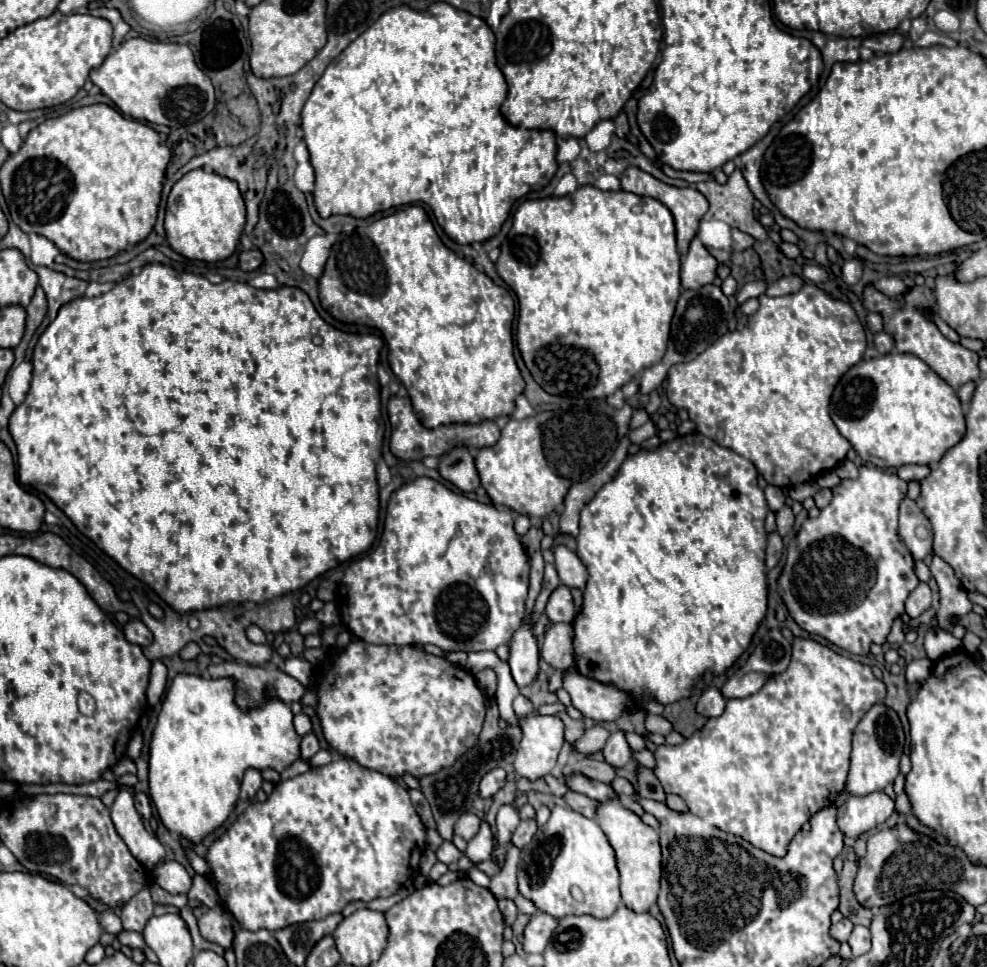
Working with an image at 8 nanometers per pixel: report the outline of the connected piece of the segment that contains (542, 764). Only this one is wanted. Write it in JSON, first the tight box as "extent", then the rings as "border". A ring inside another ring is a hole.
{"extent":[514,716,564,782],"border":[[[532,716],[520,724],[524,736],[514,760],[518,776],[534,782],[550,774],[564,744],[564,724],[556,716]]]}

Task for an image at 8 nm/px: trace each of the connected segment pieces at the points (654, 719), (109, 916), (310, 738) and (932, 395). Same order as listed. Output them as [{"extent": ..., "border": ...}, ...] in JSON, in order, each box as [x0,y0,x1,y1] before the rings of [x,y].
[{"extent":[646,714,672,736],"border":[[[648,714],[648,716],[646,716],[646,730],[648,730],[648,732],[654,732],[654,734],[666,736],[666,734],[672,732],[672,724],[670,724],[666,718],[662,718],[662,716],[652,716],[652,714]]]},{"extent":[100,910,122,936],"border":[[[108,910],[106,914],[102,914],[102,916],[100,916],[100,926],[104,928],[104,932],[114,934],[114,936],[118,936],[118,934],[122,932],[120,918],[116,916],[116,912],[114,912],[114,910]]]},{"extent":[300,734,320,762],"border":[[[306,734],[306,736],[302,738],[302,744],[300,744],[300,758],[302,758],[304,762],[308,762],[318,750],[320,750],[320,746],[318,746],[316,736],[314,736],[314,734]]]},{"extent":[830,354,964,468],"border":[[[886,354],[872,360],[862,360],[860,364],[852,366],[838,382],[832,404],[830,404],[830,418],[840,430],[840,434],[852,444],[856,454],[878,468],[900,468],[906,464],[928,466],[938,462],[946,450],[956,446],[964,432],[964,414],[956,390],[952,390],[938,374],[930,370],[926,362],[922,362],[914,354]]]}]

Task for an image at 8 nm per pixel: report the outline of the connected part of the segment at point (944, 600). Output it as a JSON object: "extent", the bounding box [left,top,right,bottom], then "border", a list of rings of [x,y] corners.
{"extent":[930,556,970,631],"border":[[[934,556],[930,564],[932,576],[938,582],[940,606],[937,614],[938,625],[946,630],[951,631],[952,625],[948,621],[951,616],[956,614],[966,614],[970,610],[966,592],[960,590],[960,582],[956,580],[956,574],[952,568],[938,556]]]}

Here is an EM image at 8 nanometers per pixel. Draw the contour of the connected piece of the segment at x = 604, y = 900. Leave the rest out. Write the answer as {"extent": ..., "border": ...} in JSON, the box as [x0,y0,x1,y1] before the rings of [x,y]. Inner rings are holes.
{"extent":[518,806,622,918],"border":[[[554,806],[548,822],[538,828],[536,836],[524,846],[520,852],[520,862],[518,862],[518,892],[534,902],[534,906],[544,912],[558,918],[564,916],[596,916],[596,918],[608,918],[616,908],[622,904],[620,890],[618,890],[618,870],[616,870],[616,858],[614,850],[598,826],[596,820],[590,820],[578,812],[574,812],[568,806]]]}

